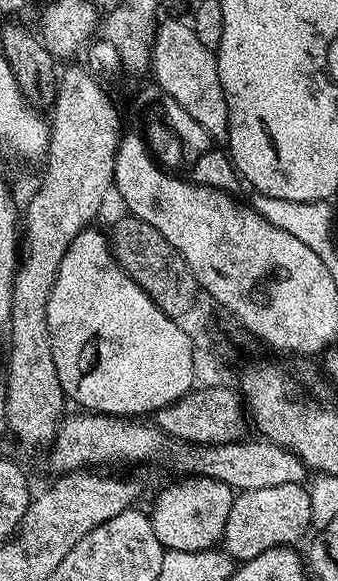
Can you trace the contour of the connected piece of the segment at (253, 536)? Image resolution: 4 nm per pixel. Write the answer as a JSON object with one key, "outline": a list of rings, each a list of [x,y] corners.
{"outline":[[[282,483],[282,487],[246,489],[233,496],[222,549],[232,556],[233,562],[243,563],[262,555],[262,551],[295,546],[295,541],[312,528],[310,495],[303,484]]]}

